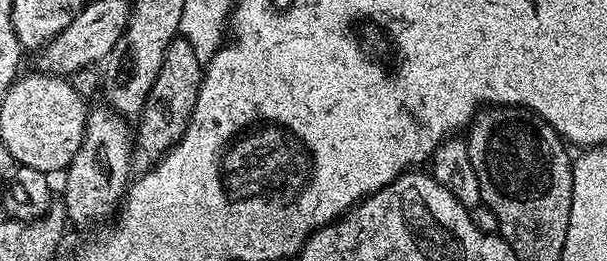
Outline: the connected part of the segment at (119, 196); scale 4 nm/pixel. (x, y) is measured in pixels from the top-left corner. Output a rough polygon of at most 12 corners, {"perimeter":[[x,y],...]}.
{"perimeter":[[100,105],[63,172],[65,218],[100,228],[131,182],[135,135]]}

